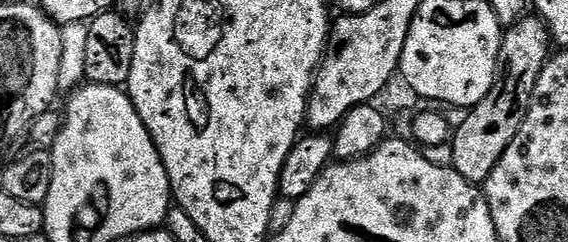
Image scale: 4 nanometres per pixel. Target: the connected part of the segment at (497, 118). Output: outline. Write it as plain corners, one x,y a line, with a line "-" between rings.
524,17
504,30
493,85
482,101
464,114
467,116
457,123
449,140
453,149
453,168
469,182
485,183
501,159
501,153
509,149
509,141
517,137
517,129
521,129
521,121
525,121
525,113
529,113
537,77
541,77
541,69
552,51
547,24
538,17

